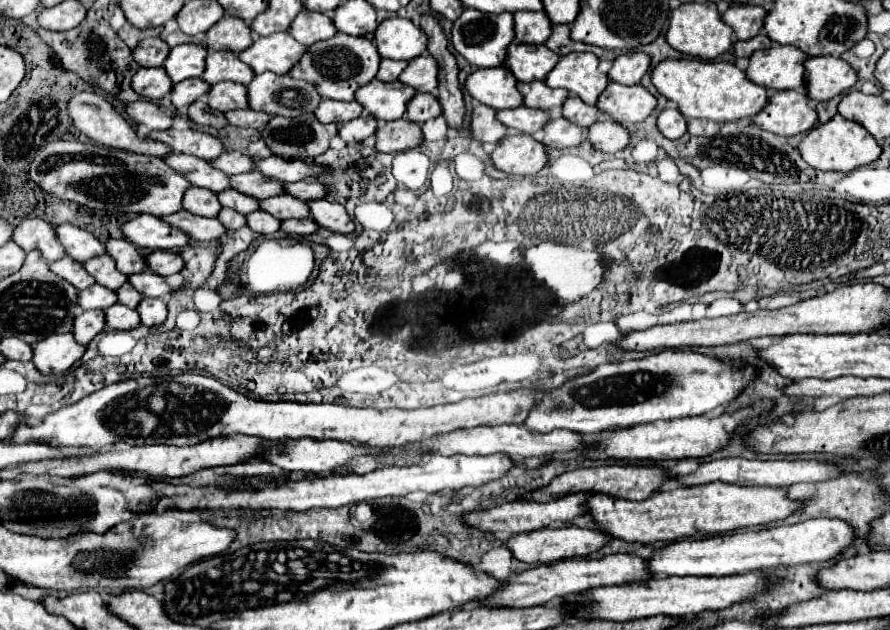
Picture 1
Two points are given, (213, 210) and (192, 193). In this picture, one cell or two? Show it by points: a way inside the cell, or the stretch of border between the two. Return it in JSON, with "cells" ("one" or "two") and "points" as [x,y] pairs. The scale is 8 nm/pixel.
{"cells":"one","points":[[206,210]]}

